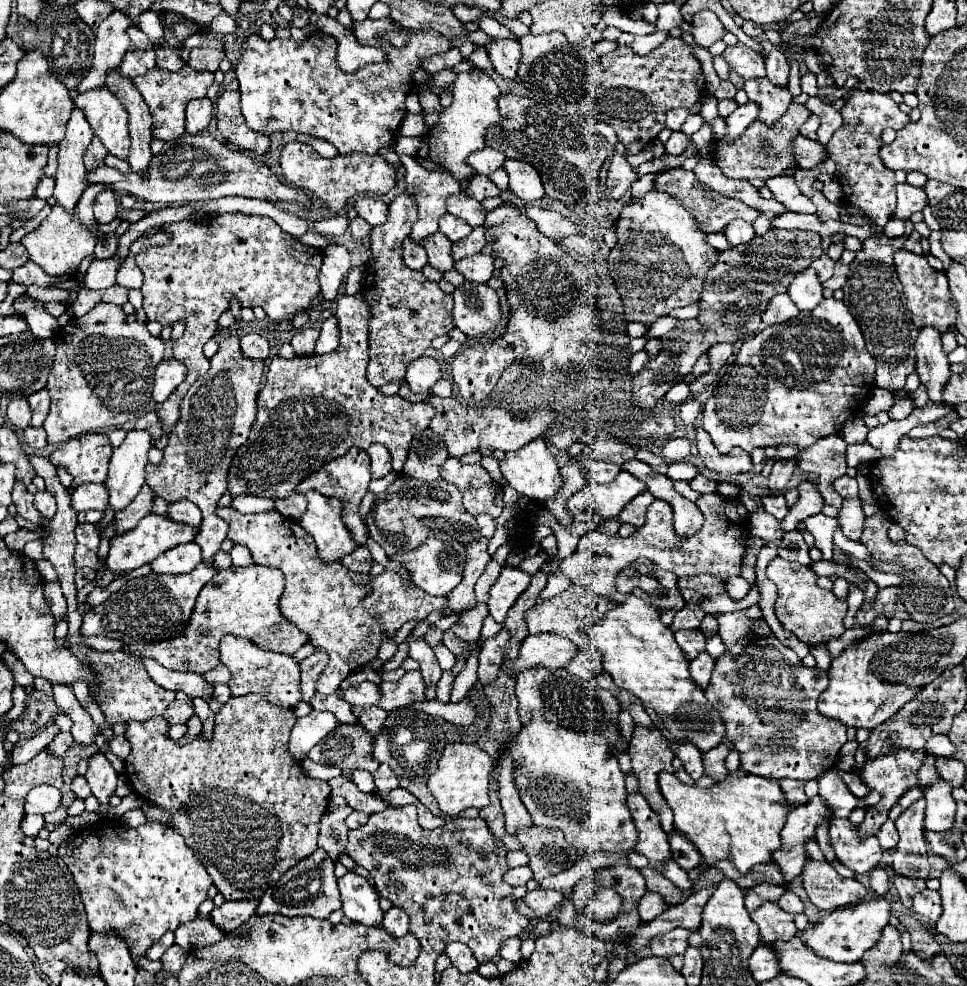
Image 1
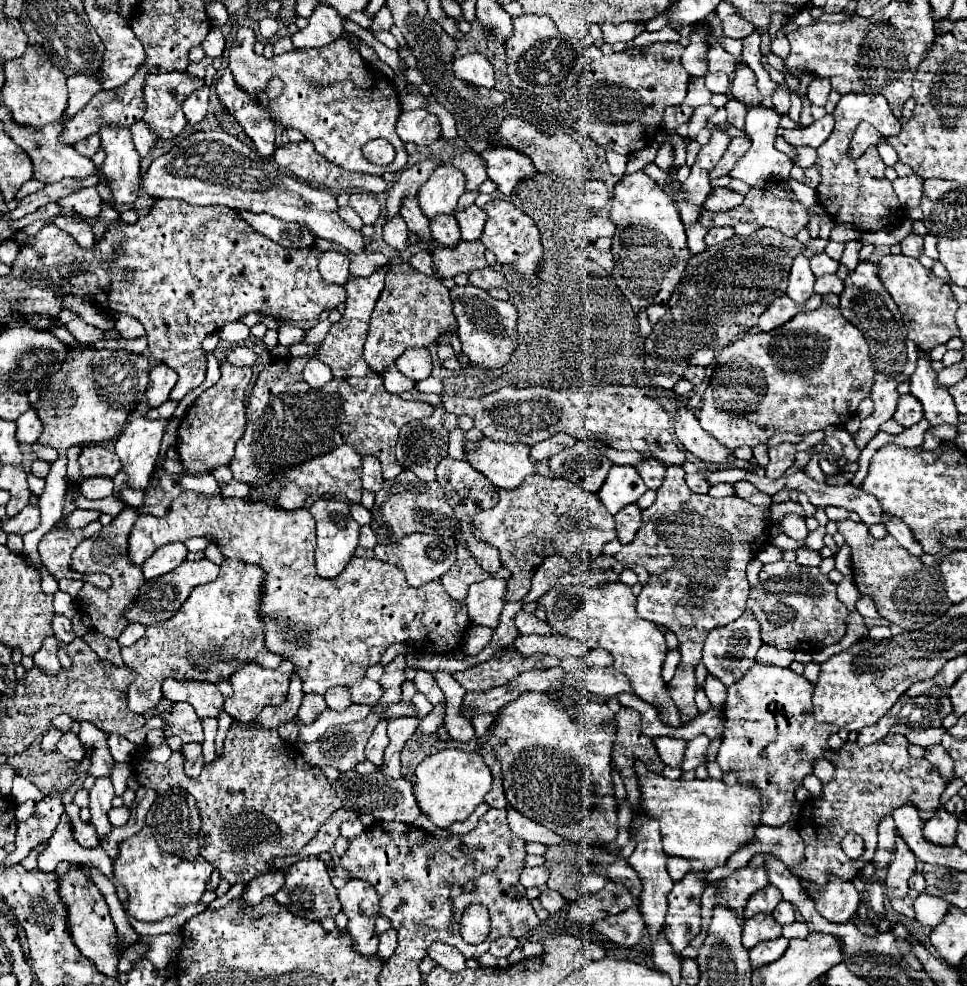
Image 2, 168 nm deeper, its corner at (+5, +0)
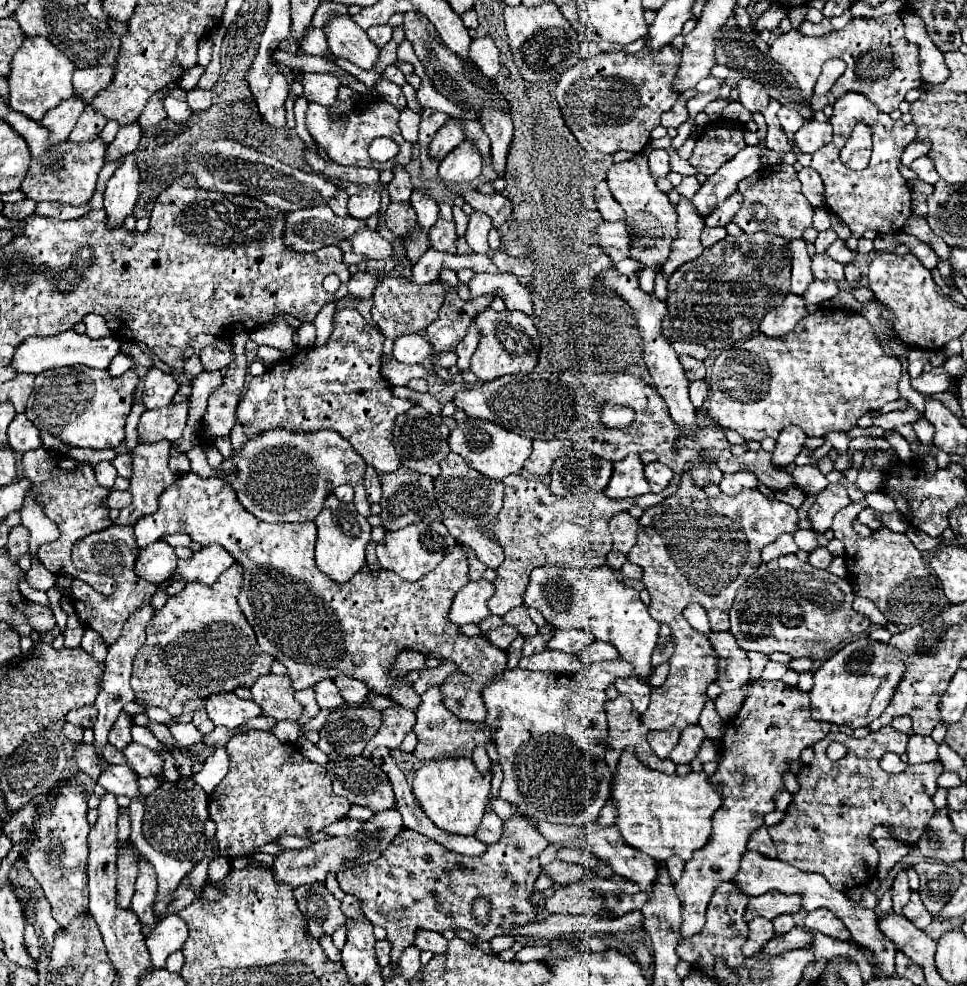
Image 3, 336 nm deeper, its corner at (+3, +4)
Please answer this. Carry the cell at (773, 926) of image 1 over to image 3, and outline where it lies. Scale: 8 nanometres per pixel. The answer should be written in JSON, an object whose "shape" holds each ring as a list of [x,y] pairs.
{"shape":[[[753,919],[749,923],[749,935],[745,945],[741,947],[745,957],[753,957],[755,953],[759,953],[769,941],[771,937],[775,937],[773,933],[773,923],[769,919]]]}

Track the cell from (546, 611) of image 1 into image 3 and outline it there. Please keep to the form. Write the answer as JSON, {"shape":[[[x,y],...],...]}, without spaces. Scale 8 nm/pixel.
{"shape":[[[523,605],[511,609],[509,613],[503,615],[503,621],[511,627],[515,627],[521,635],[535,635],[535,623],[531,621],[527,609]]]}

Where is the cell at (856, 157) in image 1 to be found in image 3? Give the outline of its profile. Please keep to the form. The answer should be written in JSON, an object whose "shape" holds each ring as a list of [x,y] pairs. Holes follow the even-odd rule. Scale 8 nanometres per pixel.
{"shape":[[[845,93],[843,97],[839,97],[833,105],[833,115],[829,121],[833,125],[833,141],[821,147],[817,153],[813,153],[813,163],[811,163],[811,167],[823,179],[825,201],[829,209],[845,221],[855,239],[861,239],[861,235],[867,229],[873,229],[881,235],[897,233],[899,229],[903,229],[905,221],[913,213],[911,189],[903,179],[903,175],[899,173],[899,167],[901,167],[901,153],[915,139],[917,127],[913,123],[903,123],[901,119],[899,121],[891,119],[887,113],[881,113],[865,95],[859,93]],[[857,123],[869,125],[873,135],[873,155],[867,169],[863,171],[853,171],[845,167],[839,159],[839,151],[843,149],[845,141],[849,139]]]}

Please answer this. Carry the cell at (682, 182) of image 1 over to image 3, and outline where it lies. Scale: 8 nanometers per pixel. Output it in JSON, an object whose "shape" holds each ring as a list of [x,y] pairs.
{"shape":[[[785,163],[769,165],[769,169],[761,169],[755,175],[743,179],[737,189],[743,196],[743,205],[733,221],[745,233],[763,231],[791,241],[791,239],[801,239],[803,231],[811,227],[813,207],[801,193],[801,181],[797,179],[797,171],[793,169],[793,165]]]}

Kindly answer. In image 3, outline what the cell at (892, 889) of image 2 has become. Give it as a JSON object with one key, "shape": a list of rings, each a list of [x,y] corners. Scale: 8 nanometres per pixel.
{"shape":[[[901,871],[901,873],[895,877],[891,893],[893,893],[893,913],[899,915],[899,913],[903,911],[903,907],[909,903],[909,895],[911,895],[909,885],[907,885],[907,875],[905,875],[905,871]]]}

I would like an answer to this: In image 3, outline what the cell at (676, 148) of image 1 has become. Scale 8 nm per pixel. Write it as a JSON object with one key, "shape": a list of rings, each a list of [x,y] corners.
{"shape":[[[655,149],[655,151],[649,153],[649,171],[651,171],[651,175],[655,179],[667,177],[667,173],[671,171],[669,169],[669,155],[667,155],[667,151]]]}

